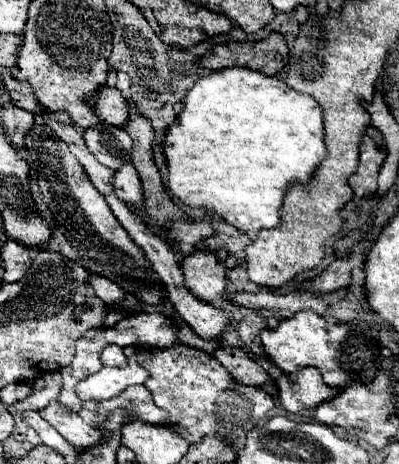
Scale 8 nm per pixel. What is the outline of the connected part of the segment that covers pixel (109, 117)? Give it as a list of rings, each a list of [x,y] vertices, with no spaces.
[[[102,86],[102,92],[98,92],[94,112],[102,122],[122,126],[130,114],[130,108],[128,108],[128,102],[118,88]]]

